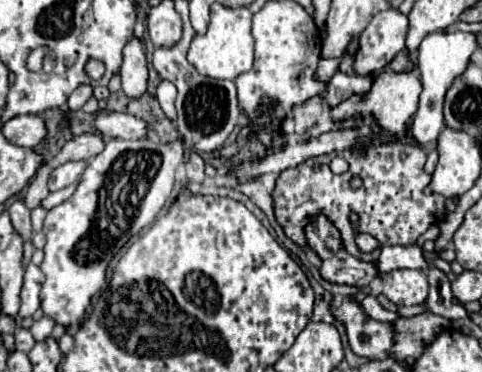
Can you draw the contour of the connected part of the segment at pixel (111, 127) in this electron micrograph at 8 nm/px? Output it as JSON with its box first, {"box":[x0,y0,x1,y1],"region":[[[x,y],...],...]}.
{"box":[92,113,146,139],"region":[[[98,113],[92,127],[96,133],[118,139],[142,139],[146,133],[146,123],[130,113]]]}

